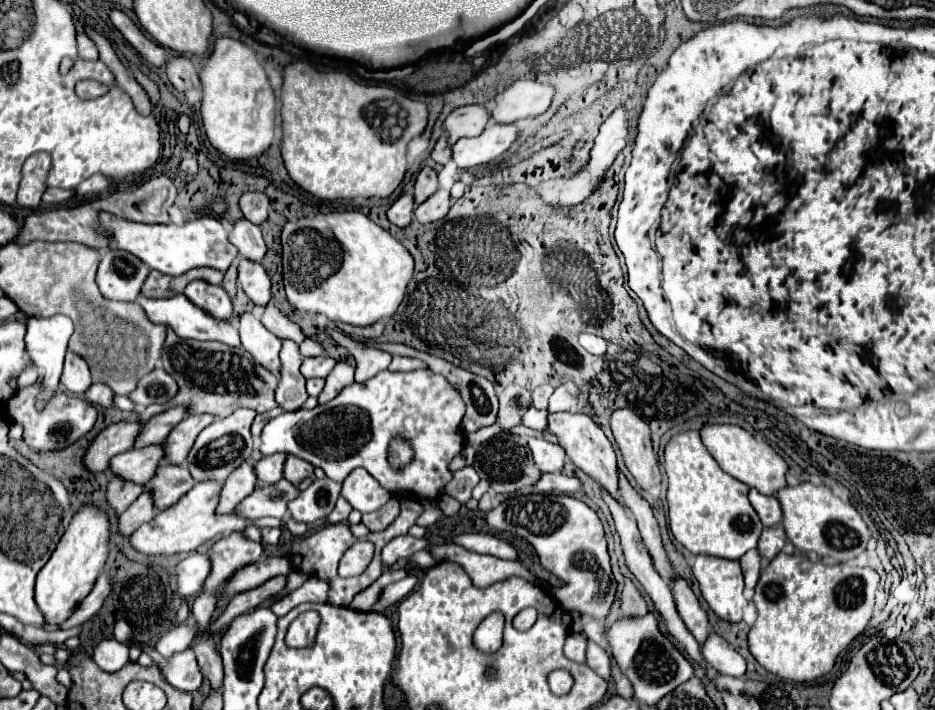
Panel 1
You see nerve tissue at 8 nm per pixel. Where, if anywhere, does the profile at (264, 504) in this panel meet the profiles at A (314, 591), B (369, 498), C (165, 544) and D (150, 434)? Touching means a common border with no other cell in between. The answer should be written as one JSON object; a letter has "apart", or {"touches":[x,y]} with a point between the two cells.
{"A":"apart","B":"apart","C":{"touches":[257,518]},"D":"apart"}

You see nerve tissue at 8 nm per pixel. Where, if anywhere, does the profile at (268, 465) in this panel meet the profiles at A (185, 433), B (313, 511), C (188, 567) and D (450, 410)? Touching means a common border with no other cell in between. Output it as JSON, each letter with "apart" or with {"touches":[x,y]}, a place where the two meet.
{"A":"apart","B":"apart","C":"apart","D":{"touches":[276,452]}}

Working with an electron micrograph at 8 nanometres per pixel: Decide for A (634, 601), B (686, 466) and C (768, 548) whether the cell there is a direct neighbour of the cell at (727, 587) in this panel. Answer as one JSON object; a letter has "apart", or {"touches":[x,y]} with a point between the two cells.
{"A":"apart","B":{"touches":[712,555]},"C":"apart"}

